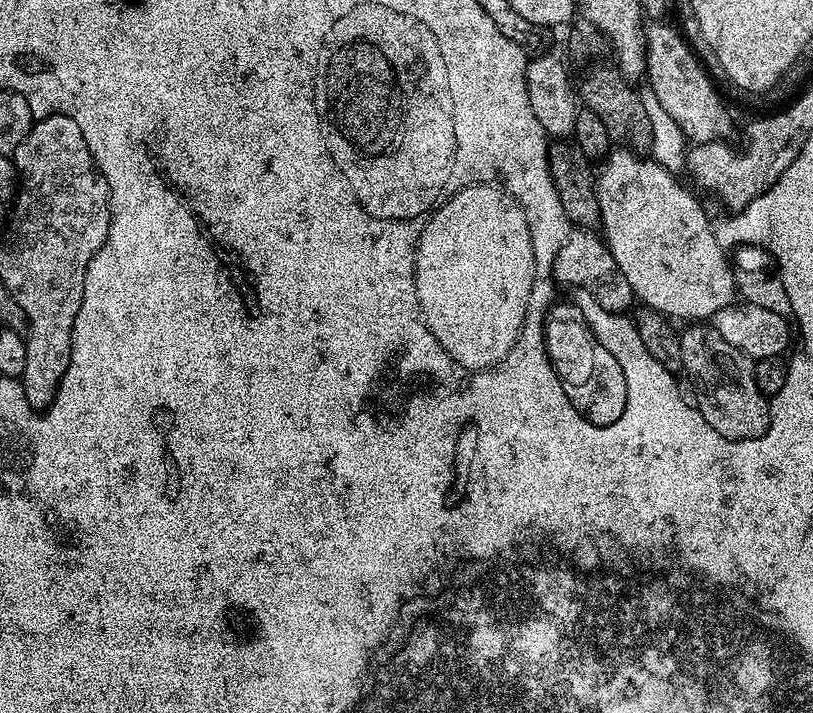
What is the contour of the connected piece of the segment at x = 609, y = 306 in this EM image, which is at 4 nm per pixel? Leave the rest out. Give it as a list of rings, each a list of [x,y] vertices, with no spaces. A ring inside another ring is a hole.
[[[569,231],[568,235],[561,239],[554,253],[556,256],[554,255],[552,260],[552,271],[559,283],[593,296],[598,306],[602,306],[602,310],[607,312],[624,314],[629,311],[627,308],[634,304],[630,282],[622,278],[622,270],[618,270],[618,262],[614,262],[614,254],[610,254],[608,245],[595,231]]]

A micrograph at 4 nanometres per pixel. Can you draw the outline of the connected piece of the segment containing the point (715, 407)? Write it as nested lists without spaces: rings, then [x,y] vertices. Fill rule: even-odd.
[[[692,322],[685,328],[688,329],[679,333],[683,375],[696,383],[694,404],[700,409],[702,418],[706,418],[709,426],[728,441],[753,440],[766,435],[772,410],[769,397],[764,396],[762,390],[758,390],[758,382],[754,382],[756,361],[742,354],[738,346],[730,346],[711,323]]]

